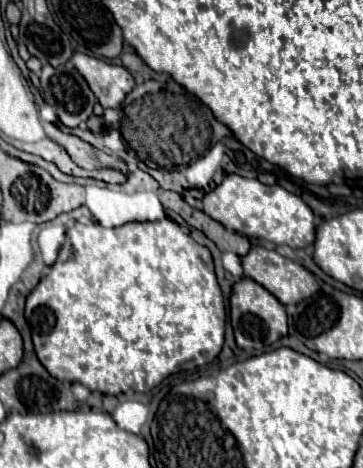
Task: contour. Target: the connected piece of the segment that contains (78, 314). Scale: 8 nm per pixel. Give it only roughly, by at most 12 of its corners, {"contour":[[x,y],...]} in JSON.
{"contour":[[75,222],[27,296],[37,358],[147,392],[221,352],[211,252]]}

